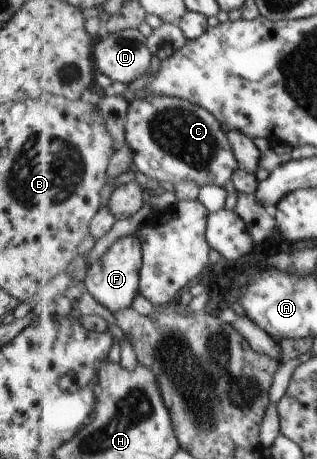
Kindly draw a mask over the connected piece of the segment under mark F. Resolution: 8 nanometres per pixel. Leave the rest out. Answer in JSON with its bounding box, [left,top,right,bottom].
[82,235,144,314]

